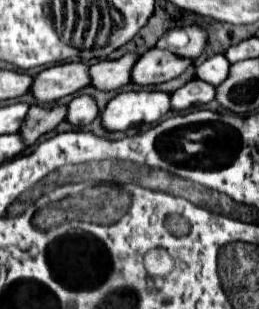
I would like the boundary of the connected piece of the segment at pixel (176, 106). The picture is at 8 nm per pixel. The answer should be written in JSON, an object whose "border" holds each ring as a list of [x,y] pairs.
{"border":[[[195,78],[171,94],[171,108],[173,110],[187,110],[193,106],[207,104],[213,98],[215,98],[215,86]]]}

